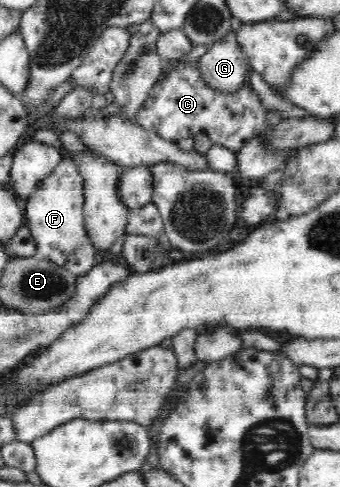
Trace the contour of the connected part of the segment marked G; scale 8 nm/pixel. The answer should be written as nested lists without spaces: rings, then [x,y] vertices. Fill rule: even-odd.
[[[219,40],[207,47],[198,65],[204,87],[222,95],[233,95],[247,79],[247,59],[234,40]]]

